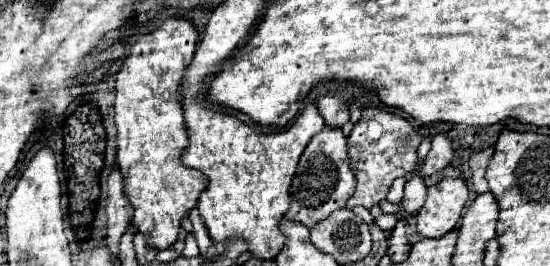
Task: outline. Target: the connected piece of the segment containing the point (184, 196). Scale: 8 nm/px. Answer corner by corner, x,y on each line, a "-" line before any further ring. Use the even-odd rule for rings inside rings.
167,18
155,32
139,34
131,46
129,56
115,74
115,124
117,124
117,164
125,178
125,192
135,208
133,224
139,232
149,234
151,248
169,248
179,234
179,220
189,214
197,204
197,194
205,188
205,174
195,168
187,168
181,162
181,150
187,142
185,126
181,118
181,106
177,106
177,82
181,82
181,70
191,62
199,32
191,20

